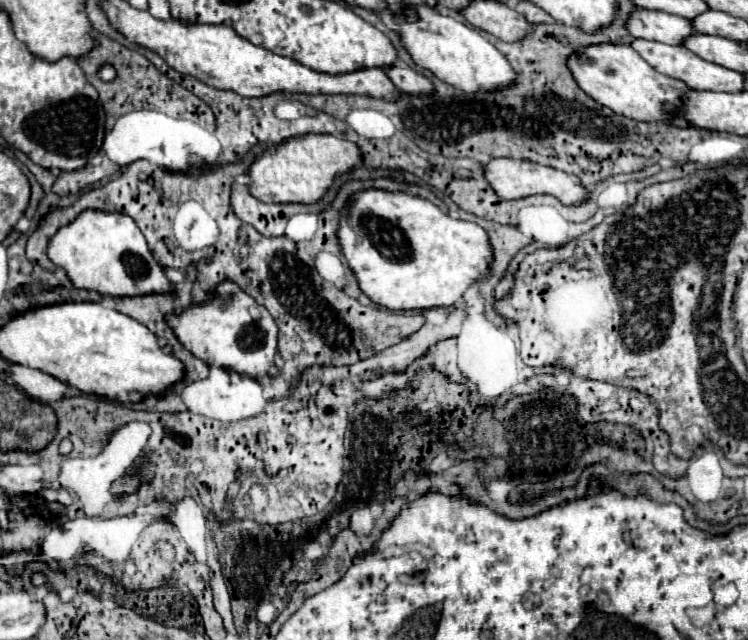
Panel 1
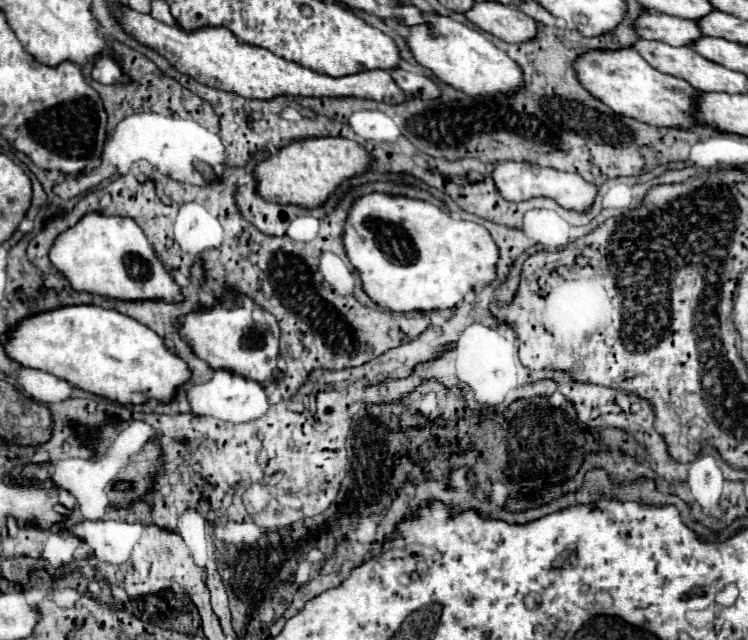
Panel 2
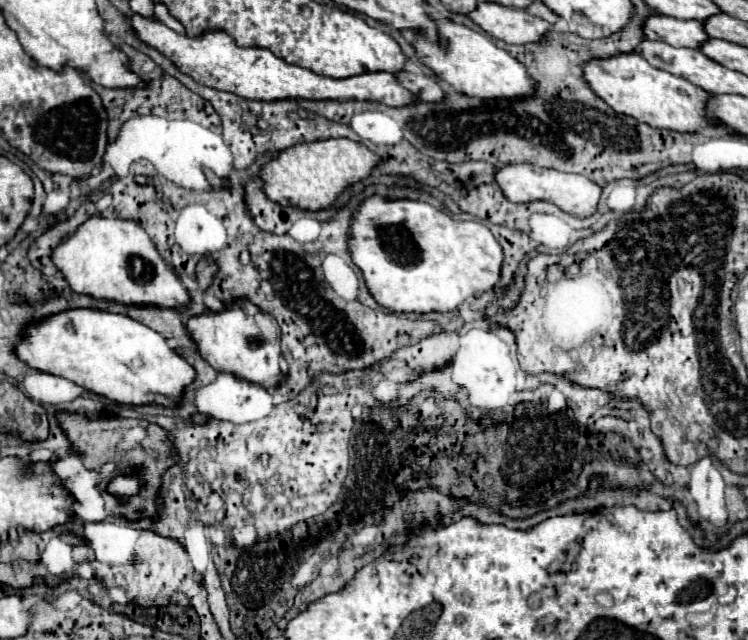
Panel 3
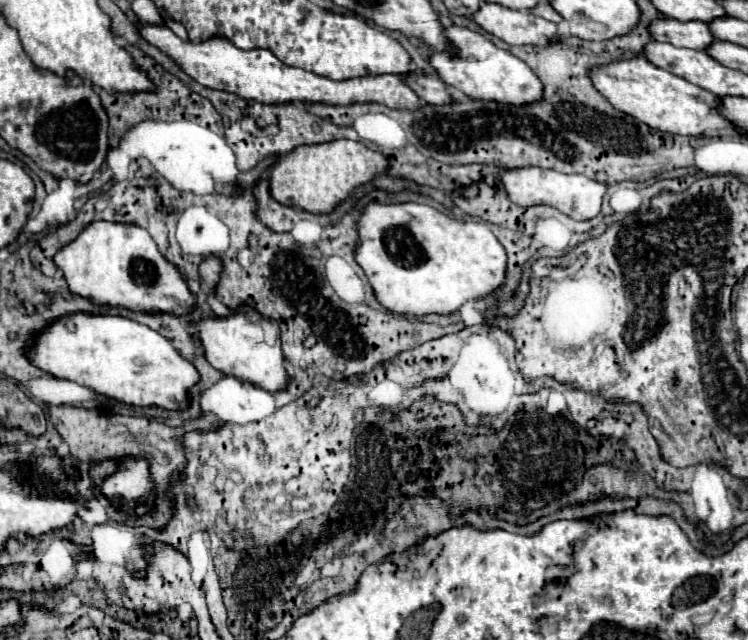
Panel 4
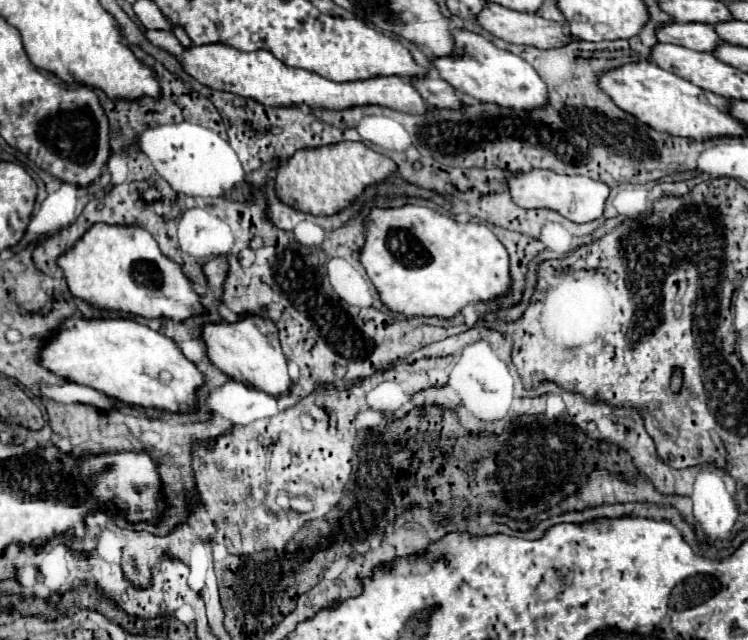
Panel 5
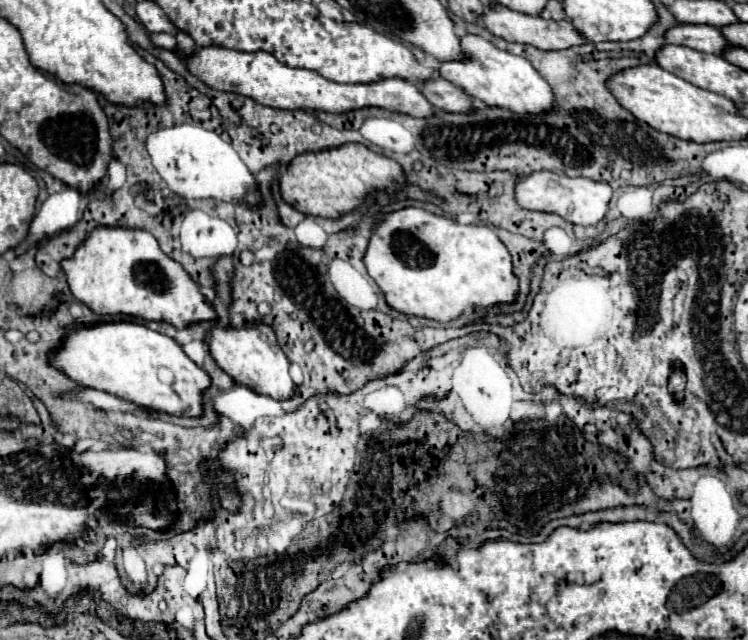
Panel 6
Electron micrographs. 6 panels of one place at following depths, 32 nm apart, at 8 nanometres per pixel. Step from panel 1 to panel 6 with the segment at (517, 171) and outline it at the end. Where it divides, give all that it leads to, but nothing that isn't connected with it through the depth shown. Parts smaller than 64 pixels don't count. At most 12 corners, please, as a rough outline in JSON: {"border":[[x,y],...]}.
{"border":[[534,172],[516,184],[526,210],[598,224],[614,196],[606,182]]}

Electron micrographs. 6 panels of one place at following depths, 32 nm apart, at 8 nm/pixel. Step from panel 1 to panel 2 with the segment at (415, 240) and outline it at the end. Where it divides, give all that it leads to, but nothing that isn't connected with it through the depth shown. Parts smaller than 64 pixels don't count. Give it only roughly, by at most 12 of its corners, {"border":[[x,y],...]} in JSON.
{"border":[[372,192],[344,248],[392,312],[456,308],[498,246],[430,202]]}

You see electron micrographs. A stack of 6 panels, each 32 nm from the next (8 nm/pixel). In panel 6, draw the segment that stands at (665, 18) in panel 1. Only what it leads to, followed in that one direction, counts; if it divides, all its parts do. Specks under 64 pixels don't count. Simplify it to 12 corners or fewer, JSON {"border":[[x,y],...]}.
{"border":[[680,24],[666,32],[668,44],[724,54],[732,44],[720,28]]}

